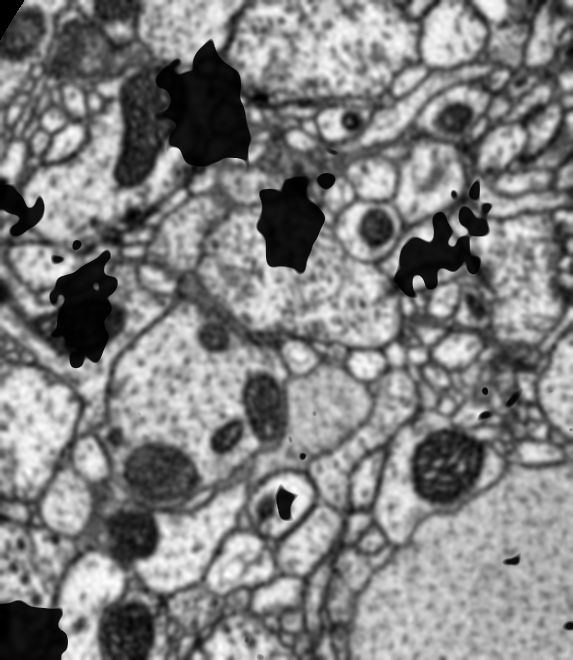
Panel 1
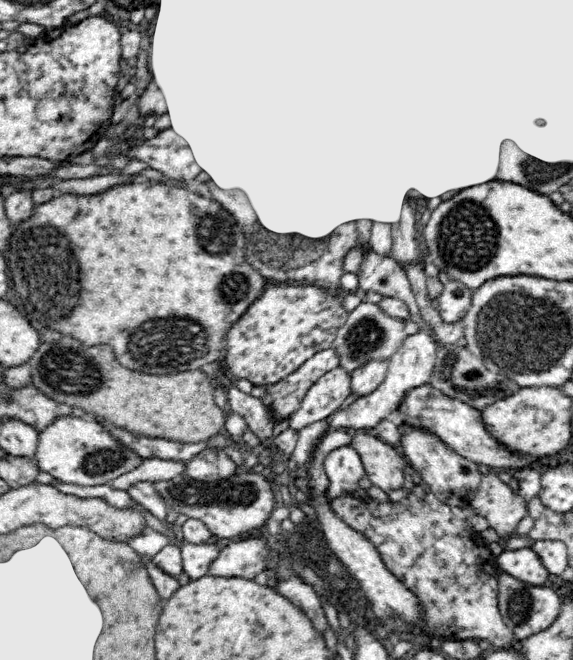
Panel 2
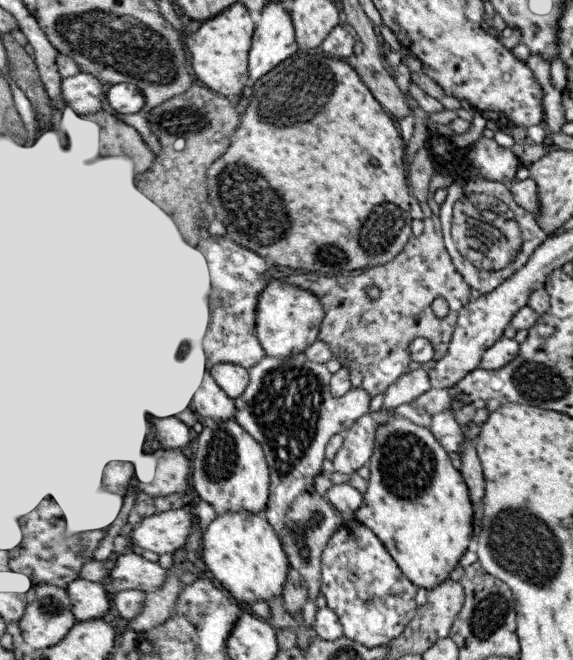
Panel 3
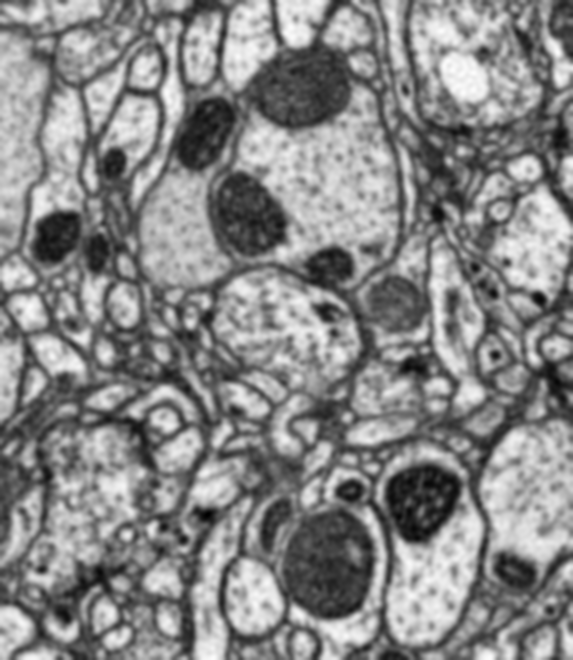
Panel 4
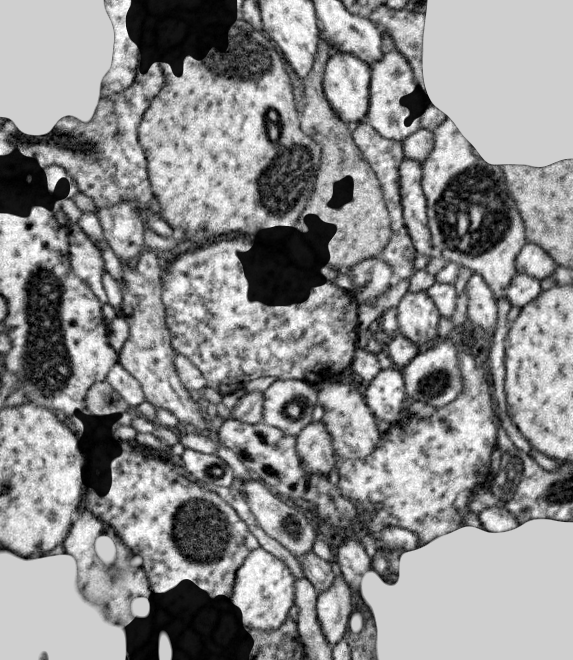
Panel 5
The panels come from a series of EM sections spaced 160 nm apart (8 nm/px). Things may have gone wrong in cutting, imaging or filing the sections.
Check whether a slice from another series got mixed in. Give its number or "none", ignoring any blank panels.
none

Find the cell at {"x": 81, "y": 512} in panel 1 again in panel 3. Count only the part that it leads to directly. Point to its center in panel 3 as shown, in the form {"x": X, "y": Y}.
{"x": 313, "y": 17}

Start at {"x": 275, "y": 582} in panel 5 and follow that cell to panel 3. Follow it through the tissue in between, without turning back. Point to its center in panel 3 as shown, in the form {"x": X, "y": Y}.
{"x": 244, "y": 553}

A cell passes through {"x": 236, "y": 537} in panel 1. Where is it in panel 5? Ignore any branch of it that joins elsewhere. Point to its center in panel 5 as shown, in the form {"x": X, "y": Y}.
{"x": 351, "y": 34}

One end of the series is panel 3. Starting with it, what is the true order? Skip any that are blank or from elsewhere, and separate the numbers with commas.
3, 2, 4, 5, 1

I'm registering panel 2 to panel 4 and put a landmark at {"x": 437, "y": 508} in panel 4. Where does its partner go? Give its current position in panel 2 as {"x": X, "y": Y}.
{"x": 484, "y": 223}

